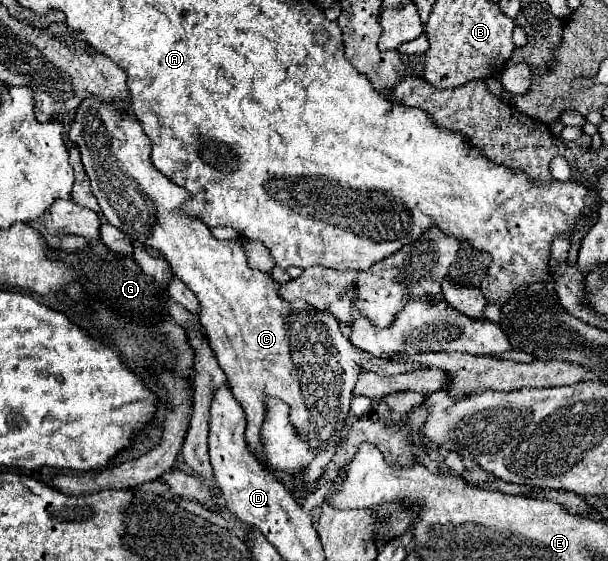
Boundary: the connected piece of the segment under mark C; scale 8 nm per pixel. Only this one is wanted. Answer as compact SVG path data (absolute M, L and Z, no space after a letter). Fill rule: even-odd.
M88 97L76 109L70 139L80 147L82 165L106 221L128 237L158 249L172 271L200 299L200 323L228 377L232 393L246 411L246 445L250 453L280 477L296 499L314 491L344 439L342 431L360 371L391 376L416 371L421 366L372 357L354 347L344 337L344 331L340 331L338 321L326 315L326 311L314 311L302 299L282 299L278 295L278 283L270 273L248 267L240 239L220 241L212 237L202 219L182 211L182 205L190 201L190 193L150 163L150 139L132 115L120 113L96 97ZM264 397L278 397L290 405L290 423L316 453L314 461L298 475L278 473L266 461L260 435L266 417Z

